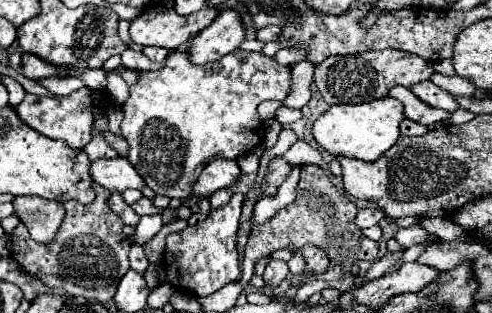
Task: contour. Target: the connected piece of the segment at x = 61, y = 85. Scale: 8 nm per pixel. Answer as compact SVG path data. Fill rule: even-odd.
M48 77L48 79L42 79L42 81L38 81L38 83L44 85L48 91L52 91L54 95L70 95L70 93L86 87L84 81L82 81L82 79L76 79L76 77L70 77L70 79Z

